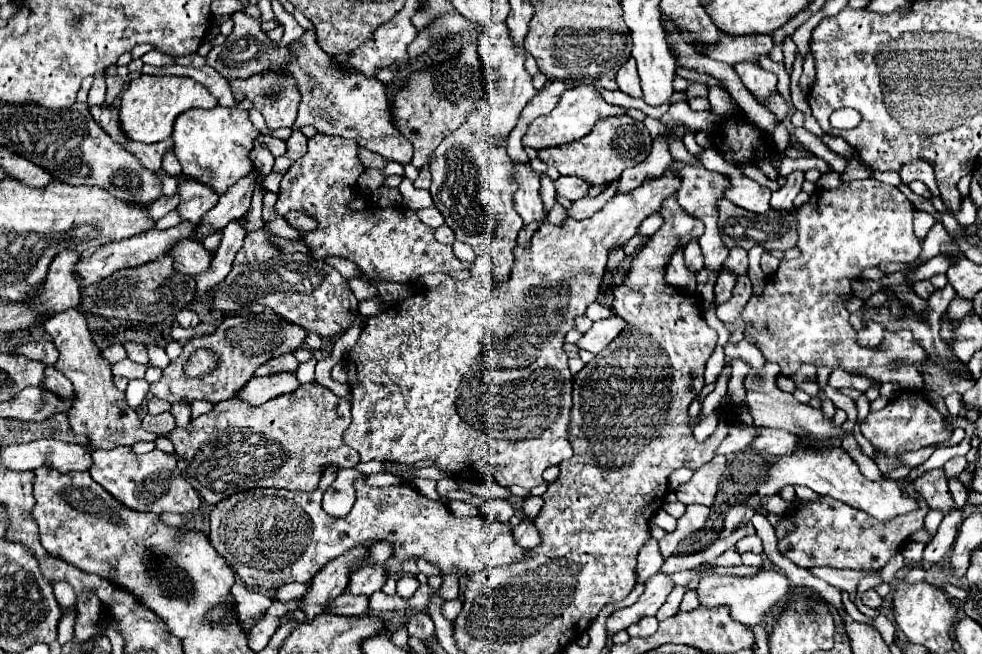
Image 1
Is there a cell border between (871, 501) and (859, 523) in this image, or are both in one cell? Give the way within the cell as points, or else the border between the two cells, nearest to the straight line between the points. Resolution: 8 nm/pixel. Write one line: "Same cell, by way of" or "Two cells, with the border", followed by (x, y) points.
Two cells, with the border (829, 497), (845, 502), (848, 506), (869, 514), (879, 521), (890, 521), (892, 518), (909, 513)

